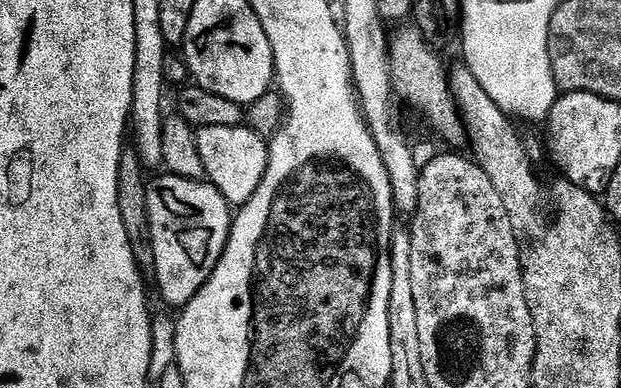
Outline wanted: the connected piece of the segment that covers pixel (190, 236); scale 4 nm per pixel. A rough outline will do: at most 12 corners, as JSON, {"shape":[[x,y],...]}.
{"shape":[[205,180],[146,187],[152,276],[184,307],[224,255],[232,206]]}

